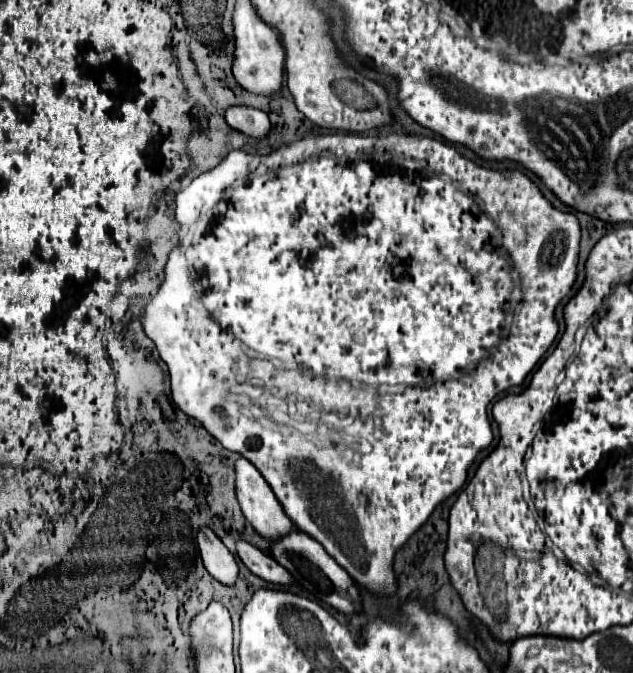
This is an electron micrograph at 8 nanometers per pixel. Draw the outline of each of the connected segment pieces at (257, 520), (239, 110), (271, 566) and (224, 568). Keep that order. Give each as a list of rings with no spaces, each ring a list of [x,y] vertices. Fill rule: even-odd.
[[[247,458],[235,462],[235,494],[243,516],[263,538],[273,540],[293,528],[273,490]]]
[[[227,106],[225,120],[231,128],[241,130],[249,136],[263,138],[269,132],[269,118],[265,112],[253,108],[253,106]]]
[[[237,538],[235,548],[237,548],[237,556],[241,558],[241,562],[259,578],[273,582],[273,584],[291,584],[293,582],[291,574],[283,566],[279,566],[269,554],[261,552],[257,546],[245,542],[243,538]]]
[[[201,526],[199,534],[197,534],[197,544],[199,544],[201,558],[203,558],[203,564],[209,570],[209,574],[227,586],[233,586],[237,572],[239,572],[235,556],[213,534],[213,530],[207,526]]]

